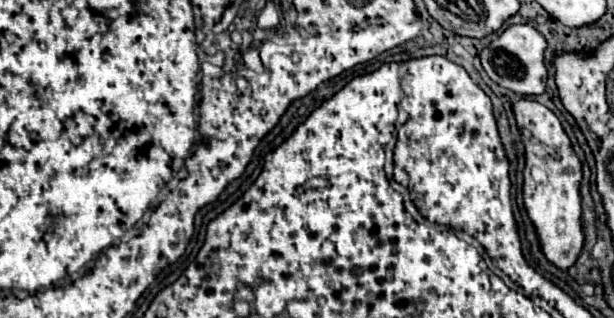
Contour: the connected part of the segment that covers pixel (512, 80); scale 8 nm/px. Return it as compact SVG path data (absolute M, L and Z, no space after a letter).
M514 24L506 28L496 40L492 40L480 52L482 68L498 86L508 88L516 94L522 94L522 96L544 94L546 80L548 80L548 70L544 66L546 46L548 46L546 38L536 28L532 28L530 24Z

